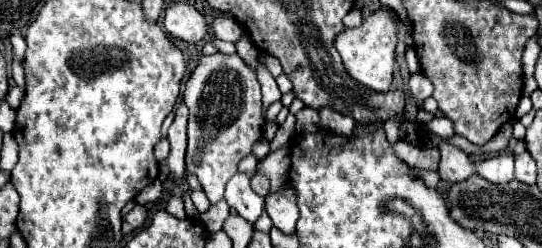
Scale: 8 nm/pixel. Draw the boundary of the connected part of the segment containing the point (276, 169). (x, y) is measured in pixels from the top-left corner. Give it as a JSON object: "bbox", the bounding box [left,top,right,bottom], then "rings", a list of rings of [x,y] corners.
{"bbox":[259,147,291,193],"rings":[[[281,147],[277,151],[273,151],[271,155],[267,155],[261,163],[259,163],[259,175],[267,175],[271,179],[271,193],[279,191],[285,183],[287,183],[287,173],[289,173],[289,165],[291,165],[291,155],[289,155],[289,147]]]}

